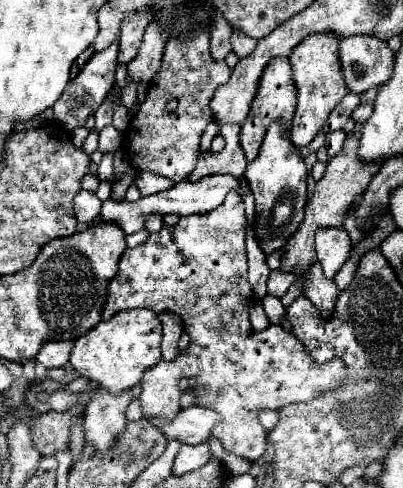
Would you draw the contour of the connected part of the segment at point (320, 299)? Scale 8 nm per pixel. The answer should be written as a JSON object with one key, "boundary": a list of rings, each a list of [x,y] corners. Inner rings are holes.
{"boundary":[[[317,261],[313,263],[313,267],[309,267],[307,279],[309,283],[305,283],[305,297],[323,313],[323,317],[329,317],[335,307],[335,299],[339,295],[337,283],[333,279],[325,279],[321,263]]]}

